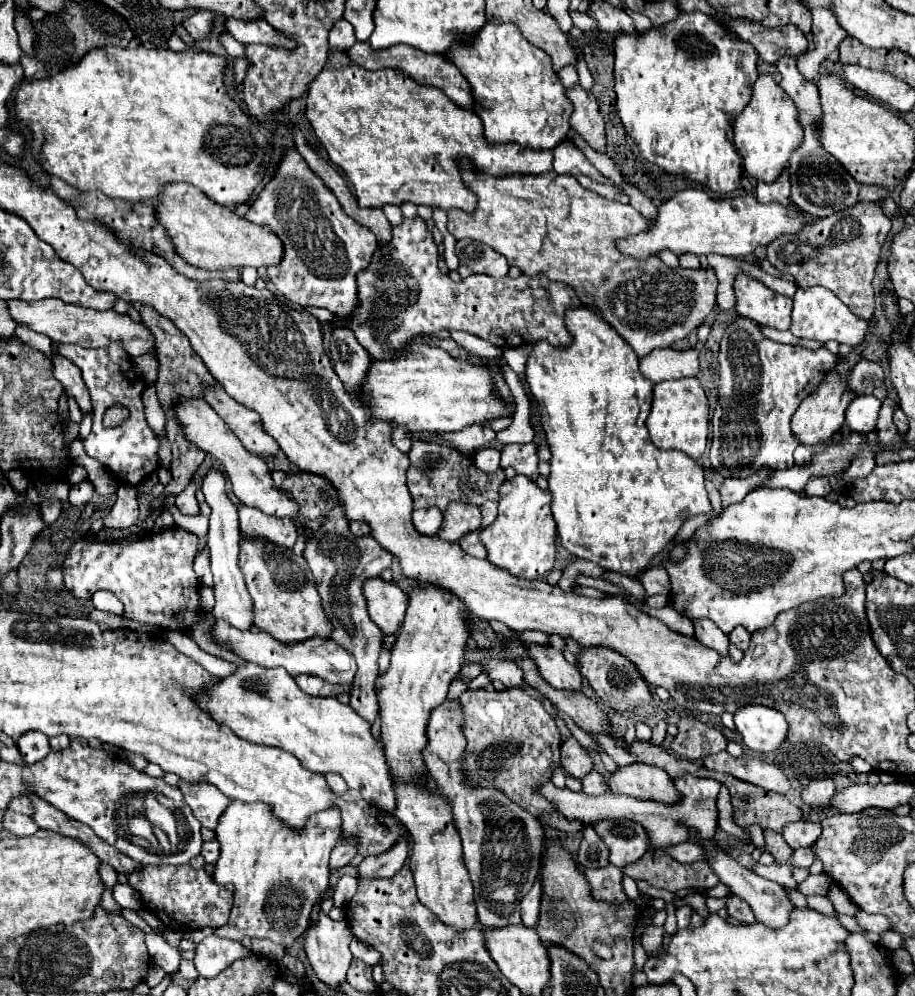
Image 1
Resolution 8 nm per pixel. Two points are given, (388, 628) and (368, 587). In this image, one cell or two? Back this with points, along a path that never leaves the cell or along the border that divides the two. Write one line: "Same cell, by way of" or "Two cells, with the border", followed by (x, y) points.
Same cell, by way of (380, 607)

